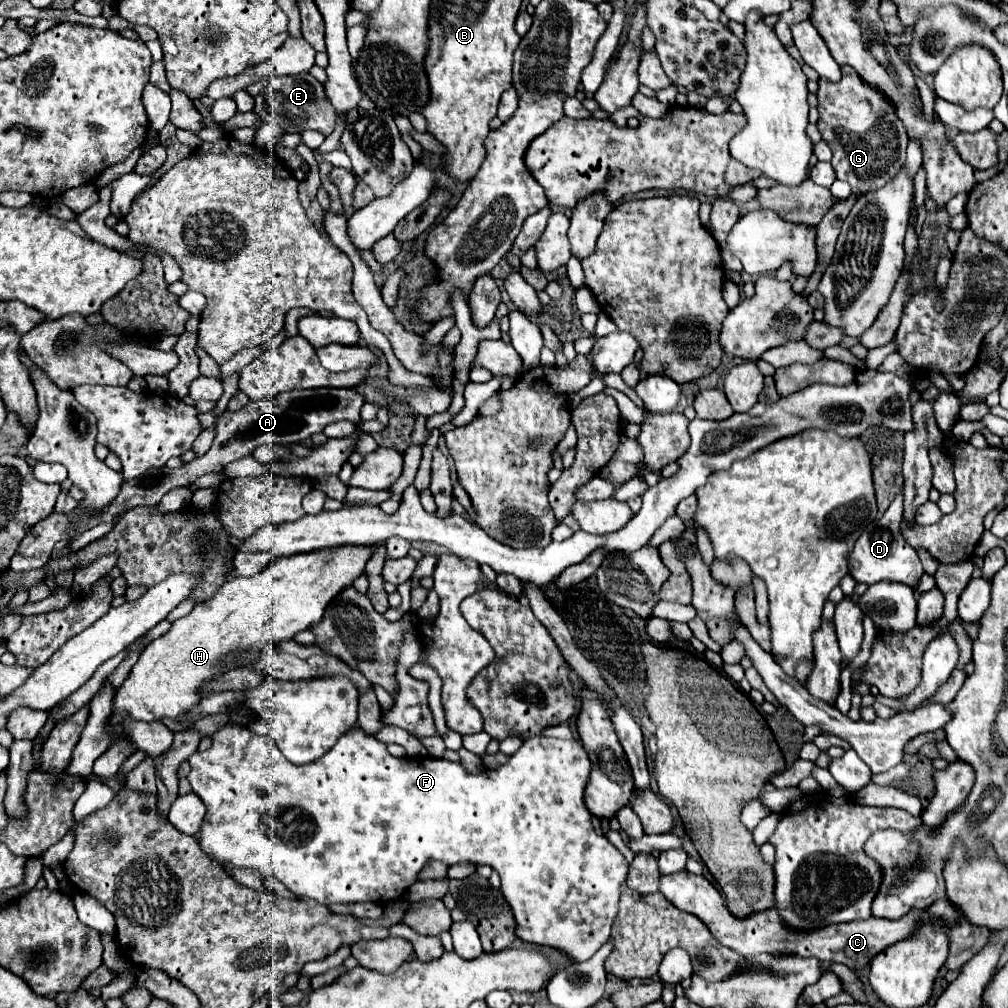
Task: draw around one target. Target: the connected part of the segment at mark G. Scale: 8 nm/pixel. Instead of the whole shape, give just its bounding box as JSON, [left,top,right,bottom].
[818,66,908,194]

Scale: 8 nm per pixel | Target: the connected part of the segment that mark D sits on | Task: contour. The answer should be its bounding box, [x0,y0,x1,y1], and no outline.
[850,490,924,588]

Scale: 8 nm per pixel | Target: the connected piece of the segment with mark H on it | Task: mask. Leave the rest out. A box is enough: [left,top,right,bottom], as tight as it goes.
[108,546,372,744]

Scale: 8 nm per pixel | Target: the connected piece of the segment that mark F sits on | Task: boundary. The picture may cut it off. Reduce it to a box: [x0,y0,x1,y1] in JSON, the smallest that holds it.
[188,722,628,962]

